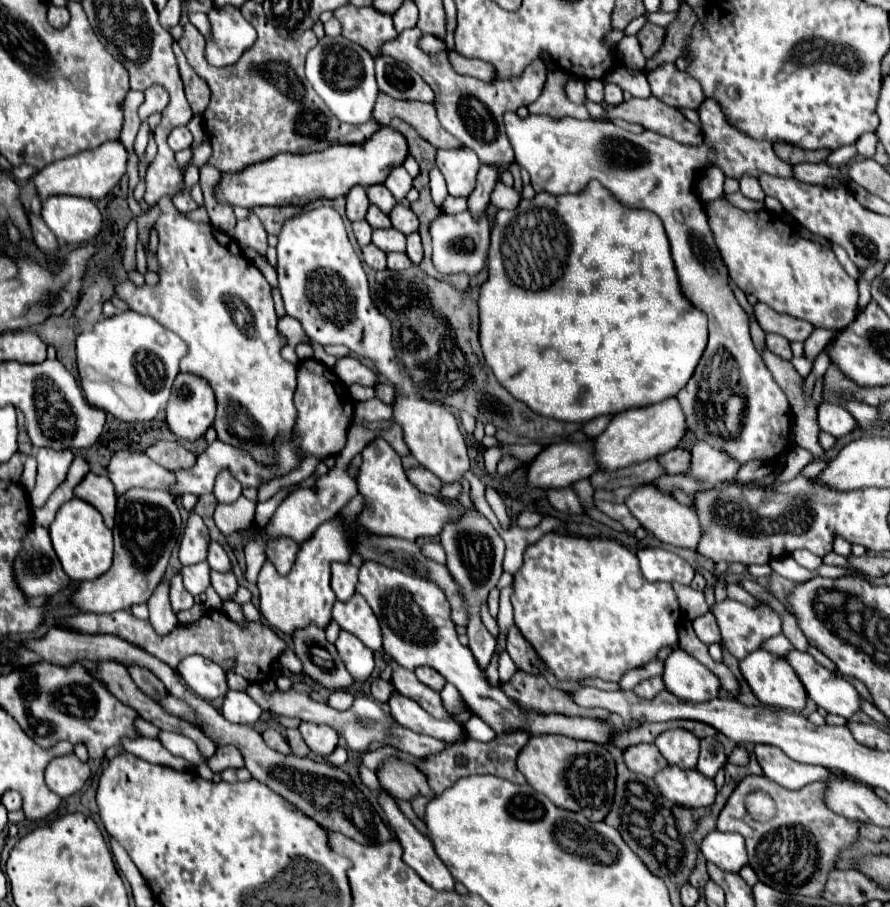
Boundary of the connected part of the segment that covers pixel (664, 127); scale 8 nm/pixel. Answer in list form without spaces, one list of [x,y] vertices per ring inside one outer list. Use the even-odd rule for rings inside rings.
[[[650,96],[650,98],[630,98],[628,102],[622,102],[616,108],[602,108],[600,104],[586,102],[586,108],[590,110],[590,116],[594,120],[600,120],[602,114],[606,114],[610,120],[622,118],[632,124],[640,124],[646,130],[652,130],[656,134],[662,134],[666,138],[672,138],[680,144],[702,144],[700,128],[692,122],[688,122],[676,108],[664,104],[662,100]]]

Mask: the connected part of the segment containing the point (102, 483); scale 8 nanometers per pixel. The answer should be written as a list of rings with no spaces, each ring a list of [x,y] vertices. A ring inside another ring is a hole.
[[[88,474],[74,490],[74,494],[86,502],[90,502],[104,518],[108,528],[114,528],[114,514],[116,514],[116,492],[114,486],[106,476]]]

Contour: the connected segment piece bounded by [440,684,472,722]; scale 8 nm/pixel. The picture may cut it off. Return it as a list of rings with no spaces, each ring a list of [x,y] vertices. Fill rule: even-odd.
[[[446,684],[440,692],[440,698],[442,698],[442,706],[450,712],[450,714],[458,714],[464,722],[472,716],[470,712],[464,710],[464,702],[462,702],[462,696],[460,692],[452,686],[452,684]]]

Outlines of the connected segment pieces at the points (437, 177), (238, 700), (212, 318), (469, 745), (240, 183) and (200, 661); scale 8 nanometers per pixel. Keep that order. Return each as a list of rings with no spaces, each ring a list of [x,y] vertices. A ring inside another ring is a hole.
[[[434,168],[430,172],[430,188],[432,188],[432,200],[434,204],[442,204],[444,198],[448,196],[448,190],[446,190],[446,182],[444,182],[444,176],[438,168]]]
[[[230,690],[224,698],[224,718],[234,724],[254,724],[262,714],[262,708],[244,692]]]
[[[164,196],[158,206],[162,206],[162,214],[156,222],[160,244],[158,244],[158,262],[162,266],[160,284],[158,286],[134,286],[130,280],[116,284],[116,296],[128,302],[128,306],[140,314],[152,316],[166,330],[178,334],[186,346],[188,354],[180,360],[180,372],[190,372],[206,378],[218,400],[216,412],[216,432],[218,440],[244,448],[254,456],[262,466],[274,466],[274,444],[276,440],[292,438],[292,428],[296,422],[296,406],[292,402],[296,388],[296,372],[298,366],[286,362],[280,356],[286,340],[278,334],[276,328],[276,310],[272,288],[260,270],[248,262],[242,254],[238,242],[234,242],[228,234],[214,228],[208,222],[194,222],[186,214],[178,212],[172,204],[172,196]]]
[[[512,732],[506,736],[496,736],[492,742],[486,742],[486,744],[476,742],[476,740],[466,740],[466,742],[454,744],[450,748],[444,748],[442,752],[432,754],[430,758],[424,758],[418,764],[418,770],[422,770],[422,774],[428,776],[428,786],[436,794],[450,788],[456,780],[476,774],[476,772],[500,772],[500,778],[504,778],[504,780],[510,780],[514,784],[526,784],[526,778],[516,768],[516,758],[518,758],[518,752],[526,746],[528,738],[530,736],[526,732]]]
[[[384,126],[366,144],[338,144],[312,154],[278,154],[272,160],[252,164],[244,172],[222,174],[216,196],[220,202],[248,210],[254,206],[306,206],[312,200],[346,196],[354,186],[384,184],[392,166],[402,166],[406,156],[406,138],[398,130]]]
[[[198,654],[188,656],[178,664],[178,674],[182,682],[200,698],[216,700],[228,692],[224,670],[208,658]]]

